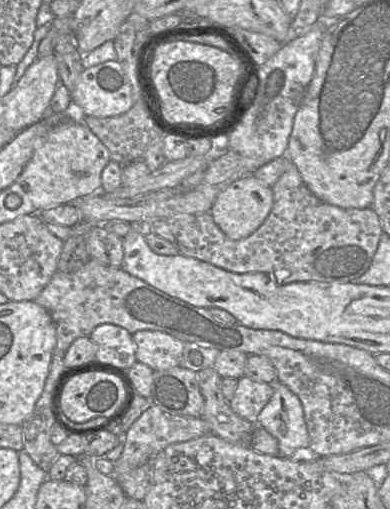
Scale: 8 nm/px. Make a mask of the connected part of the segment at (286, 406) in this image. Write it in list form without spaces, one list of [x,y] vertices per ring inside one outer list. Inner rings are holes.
[[[274,383],[274,393],[259,413],[257,424],[277,439],[282,457],[291,458],[298,449],[309,447],[301,401],[282,383]]]

